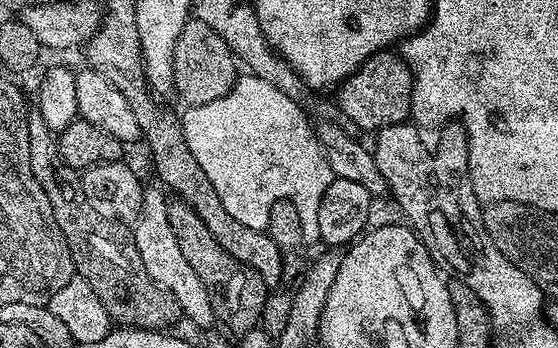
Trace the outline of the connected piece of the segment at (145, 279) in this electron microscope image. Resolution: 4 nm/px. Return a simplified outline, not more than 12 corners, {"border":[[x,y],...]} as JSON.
{"border":[[28,111],[31,169],[76,273],[116,325],[170,329],[183,311],[122,223]]}

